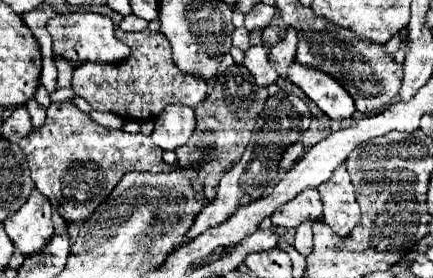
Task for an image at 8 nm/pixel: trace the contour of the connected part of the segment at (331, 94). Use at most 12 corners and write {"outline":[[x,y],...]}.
{"outline":[[294,61],[288,79],[332,119],[356,111],[328,73]]}

